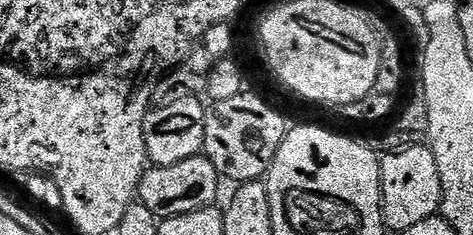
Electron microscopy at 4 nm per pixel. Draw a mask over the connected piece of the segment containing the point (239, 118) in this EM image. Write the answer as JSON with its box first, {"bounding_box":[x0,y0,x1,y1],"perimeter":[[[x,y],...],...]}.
{"bounding_box":[204,92,289,184],"perimeter":[[[241,92],[230,100],[212,102],[204,111],[204,123],[206,132],[204,133],[204,157],[214,164],[216,171],[220,173],[221,179],[232,181],[232,184],[241,182],[254,182],[263,179],[268,170],[272,167],[274,156],[282,144],[285,134],[288,133],[289,123],[284,123],[284,118],[268,102],[263,102],[256,94]]]}

